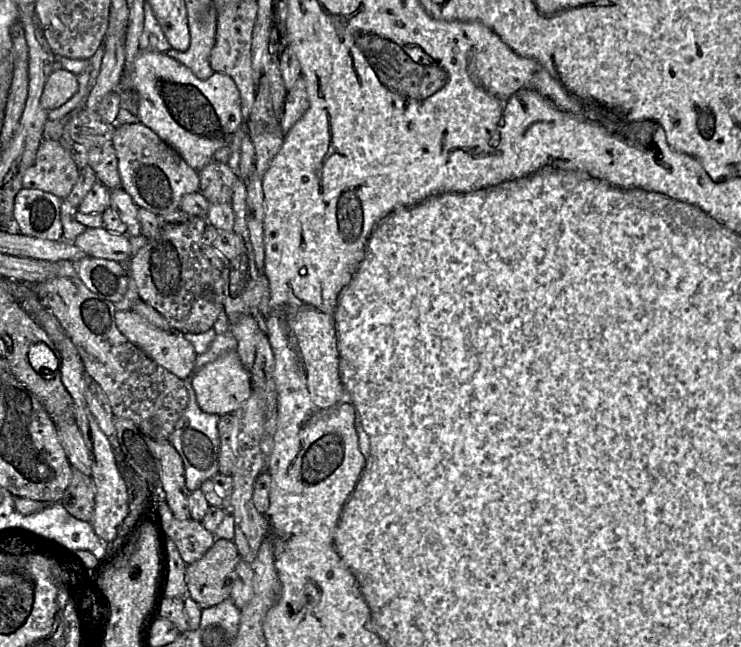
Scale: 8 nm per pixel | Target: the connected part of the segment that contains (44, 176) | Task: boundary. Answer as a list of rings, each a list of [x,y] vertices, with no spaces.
[[[44,138],[33,165],[24,173],[23,188],[39,189],[65,199],[78,180],[79,167],[58,140]]]

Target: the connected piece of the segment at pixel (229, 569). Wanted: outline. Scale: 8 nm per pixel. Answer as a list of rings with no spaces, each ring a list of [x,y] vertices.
[[[216,538],[201,559],[187,565],[187,596],[201,609],[230,598],[234,571],[240,559],[237,546],[232,540]]]

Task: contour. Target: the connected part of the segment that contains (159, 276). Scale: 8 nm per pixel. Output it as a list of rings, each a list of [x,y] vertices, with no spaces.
[[[194,217],[185,223],[162,225],[159,233],[128,260],[128,270],[133,277],[140,299],[157,310],[171,328],[182,334],[204,333],[211,329],[219,314],[224,310],[224,280],[222,273],[215,269],[202,253],[200,239],[207,227],[206,218]]]

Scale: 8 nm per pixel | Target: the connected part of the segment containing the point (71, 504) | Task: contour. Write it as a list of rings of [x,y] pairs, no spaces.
[[[73,468],[73,475],[60,503],[74,517],[90,521],[94,510],[95,485],[91,475]]]

